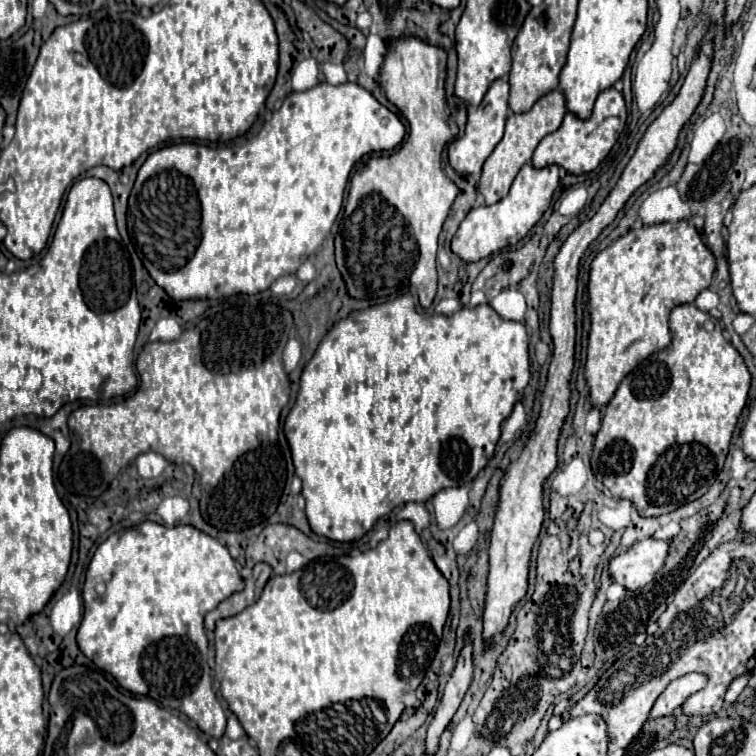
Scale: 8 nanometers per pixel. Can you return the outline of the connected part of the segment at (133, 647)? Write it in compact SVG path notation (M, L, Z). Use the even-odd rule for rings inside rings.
M144 521L136 527L112 533L92 555L82 587L84 617L76 637L78 647L124 689L146 695L162 707L186 713L208 737L220 739L226 729L226 713L212 691L204 615L228 595L242 589L244 581L234 559L214 537L190 525L164 527L154 521Z

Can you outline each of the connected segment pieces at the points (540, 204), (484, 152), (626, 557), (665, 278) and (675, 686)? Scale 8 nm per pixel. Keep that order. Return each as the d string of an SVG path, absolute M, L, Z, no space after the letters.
M526 163L506 197L502 197L494 205L480 205L470 209L470 213L464 217L460 223L454 239L452 239L452 251L462 257L468 263L480 261L496 251L502 251L504 247L516 245L542 217L542 213L550 207L552 195L558 187L558 167L556 165L546 165L542 169L536 169L532 163Z
M494 79L492 85L488 87L482 105L478 111L468 113L468 121L466 121L466 129L462 137L456 137L450 147L448 147L448 161L452 165L454 171L458 173L470 173L470 175L480 175L484 161L488 159L488 155L492 153L492 149L496 147L496 143L502 139L504 135L504 123L509 117L509 83L506 79Z
M644 539L632 545L628 551L616 555L610 561L608 575L628 591L637 591L648 585L668 555L668 543L656 539Z
M686 219L676 223L660 223L628 231L616 239L610 247L600 251L590 263L588 277L588 311L590 311L590 333L588 333L588 355L584 365L584 379L590 387L592 407L606 407L616 393L620 381L648 355L662 351L670 345L668 317L676 305L694 303L696 295L704 291L714 275L714 255L704 245L696 227Z
M688 673L684 677L678 677L674 679L666 689L664 693L656 699L652 711L650 711L650 717L656 719L656 717L664 717L664 715L672 715L672 711L676 707L680 707L692 693L700 691L704 685L708 683L708 677L704 673Z

